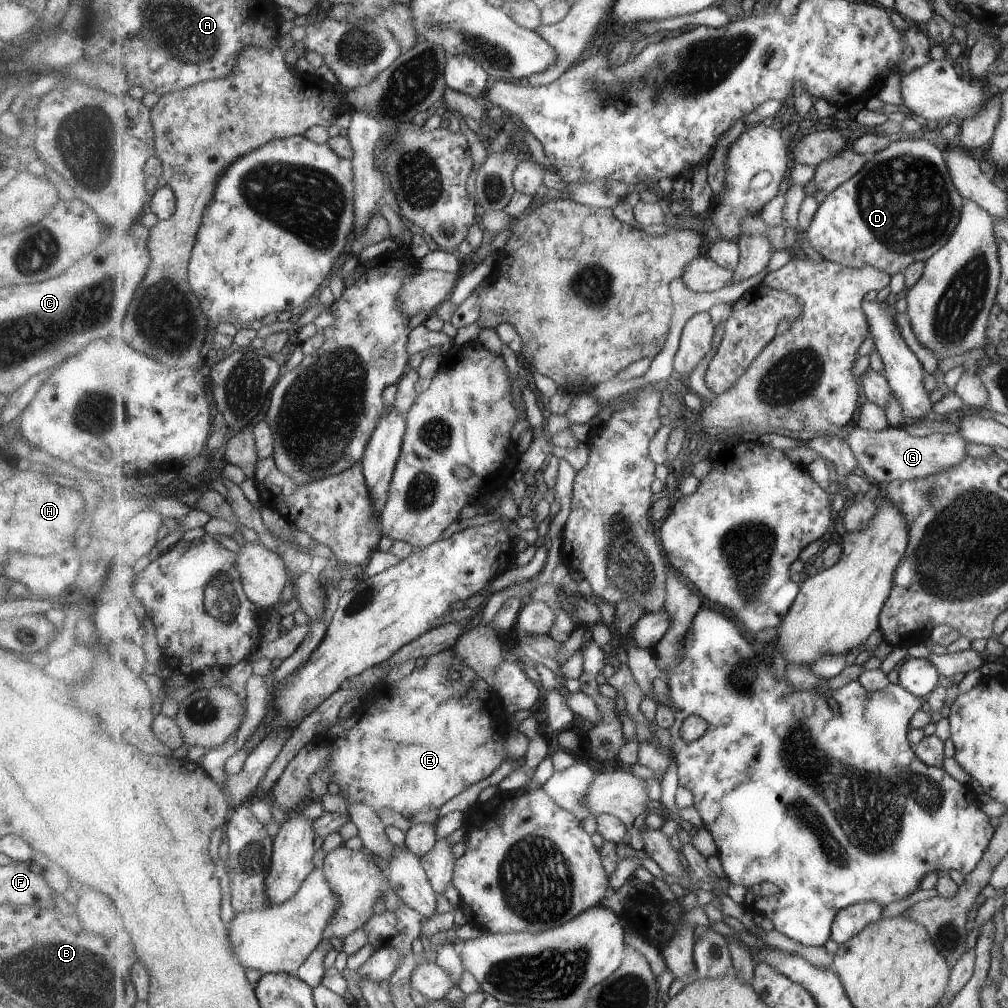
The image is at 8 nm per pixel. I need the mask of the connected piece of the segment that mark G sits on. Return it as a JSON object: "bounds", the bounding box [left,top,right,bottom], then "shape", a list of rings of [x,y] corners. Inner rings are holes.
{"bounds":[847,425,968,484],"shape":[[[856,425],[847,441],[858,460],[859,469],[881,484],[925,478],[957,466],[968,457],[968,442],[957,434],[933,433],[925,437],[915,437],[906,432],[903,426],[871,432]]]}

